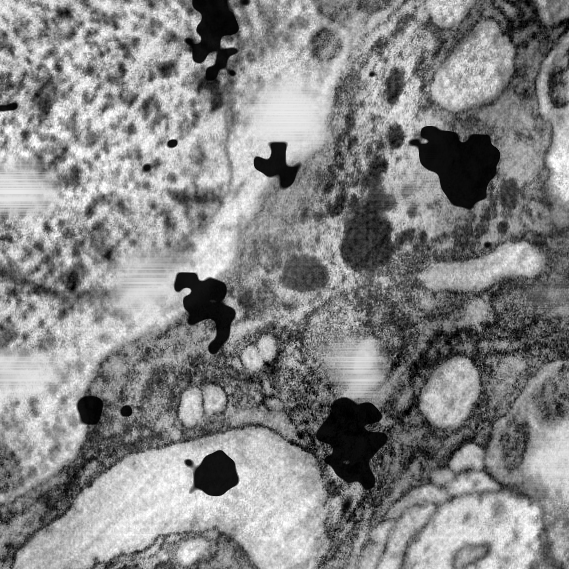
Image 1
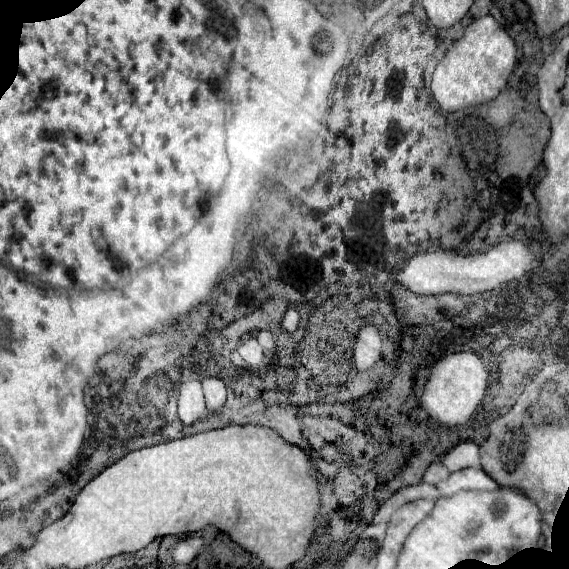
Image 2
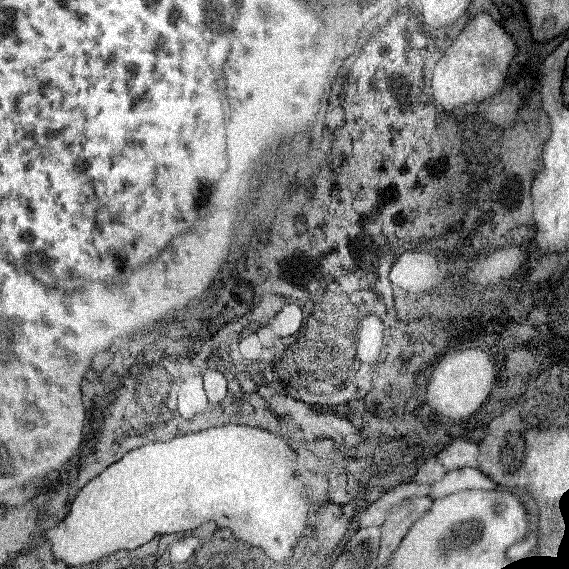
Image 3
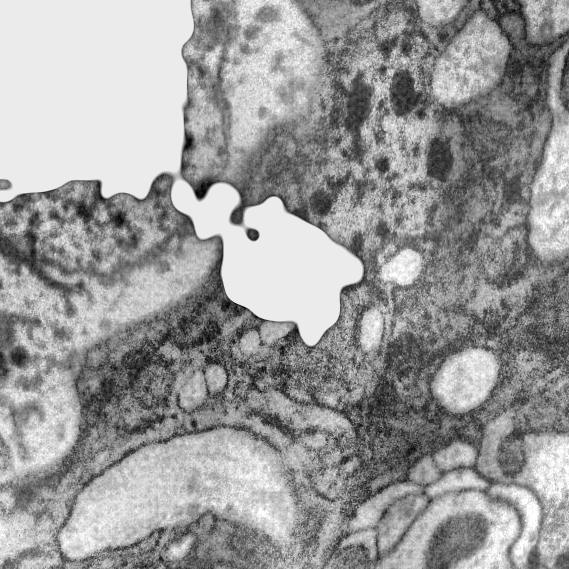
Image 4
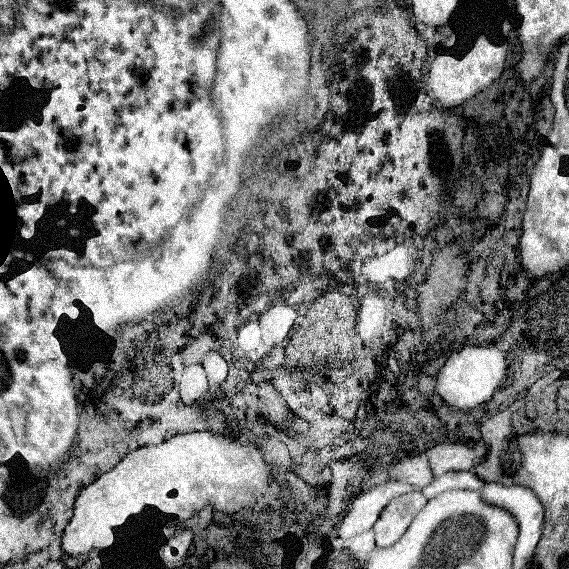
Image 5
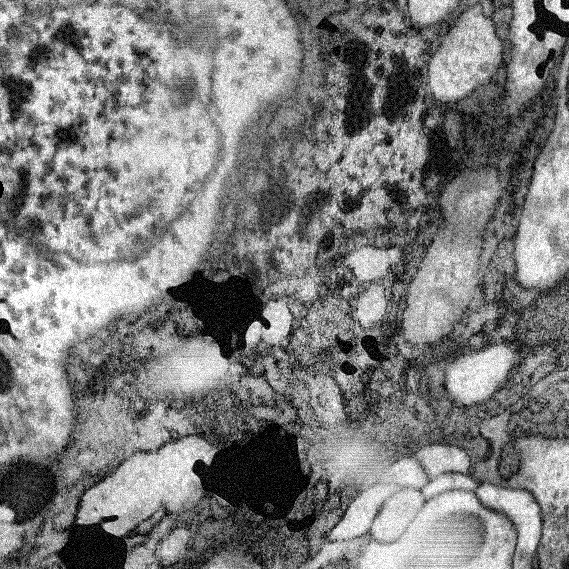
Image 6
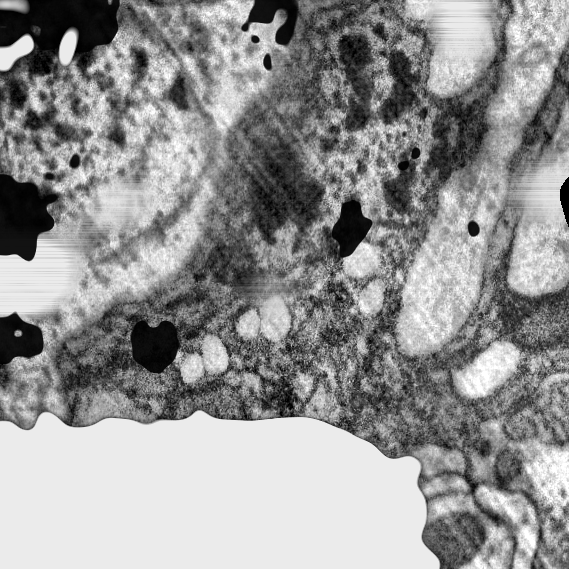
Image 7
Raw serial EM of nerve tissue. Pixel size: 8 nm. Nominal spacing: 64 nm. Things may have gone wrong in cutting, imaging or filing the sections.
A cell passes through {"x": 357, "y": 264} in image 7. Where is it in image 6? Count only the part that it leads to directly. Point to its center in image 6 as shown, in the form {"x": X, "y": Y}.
{"x": 367, "y": 263}

